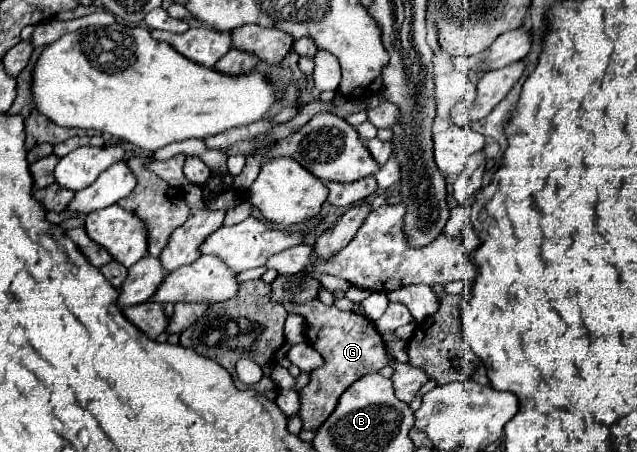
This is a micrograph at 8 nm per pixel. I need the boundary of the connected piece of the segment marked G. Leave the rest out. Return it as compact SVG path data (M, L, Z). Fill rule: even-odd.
M313 299L303 305L293 305L293 311L301 313L307 319L309 323L307 339L325 359L325 365L321 369L311 371L309 385L299 391L299 397L301 397L299 417L303 419L303 429L317 431L337 407L337 401L343 395L343 391L359 377L385 367L389 359L387 359L385 343L375 323L361 313L339 311L335 305L327 307L319 299Z

